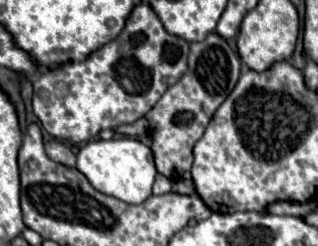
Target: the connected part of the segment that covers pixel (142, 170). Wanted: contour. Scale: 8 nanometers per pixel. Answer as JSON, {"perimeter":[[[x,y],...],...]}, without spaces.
{"perimeter":[[[120,136],[112,140],[92,140],[84,144],[78,152],[76,168],[88,178],[88,182],[108,196],[114,196],[128,204],[140,204],[152,194],[152,184],[156,176],[152,150],[140,140]]]}

